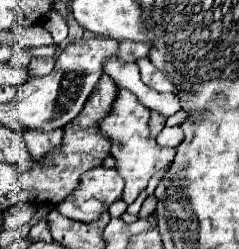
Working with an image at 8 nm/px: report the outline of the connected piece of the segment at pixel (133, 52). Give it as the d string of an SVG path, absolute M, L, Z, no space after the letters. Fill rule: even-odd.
M121 40L117 48L117 58L121 62L139 62L141 58L149 56L153 42L131 42L131 40Z

